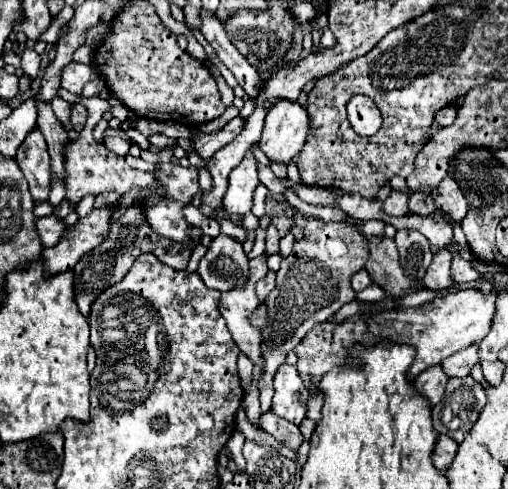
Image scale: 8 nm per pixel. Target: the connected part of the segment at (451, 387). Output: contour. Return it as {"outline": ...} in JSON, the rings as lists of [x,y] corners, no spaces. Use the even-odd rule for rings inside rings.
{"outline":[[[472,376],[450,378],[442,400],[434,406],[434,430],[454,438],[458,444],[470,432],[486,406],[486,392]]]}

